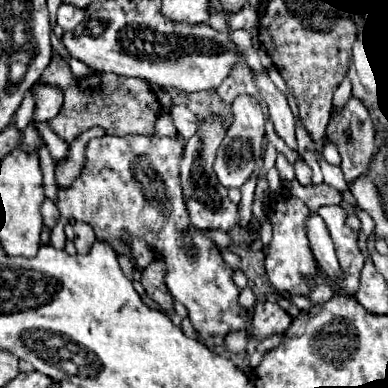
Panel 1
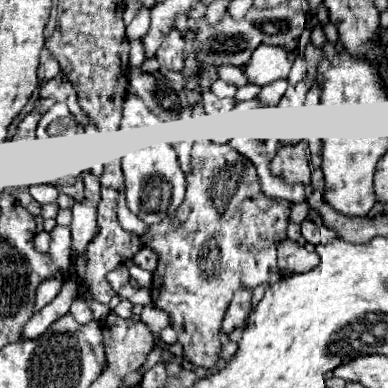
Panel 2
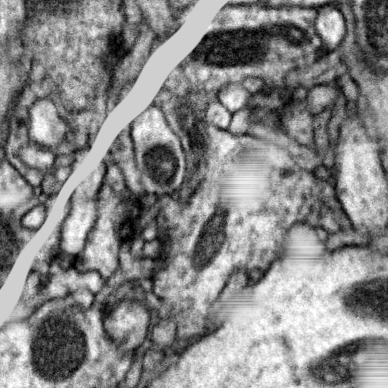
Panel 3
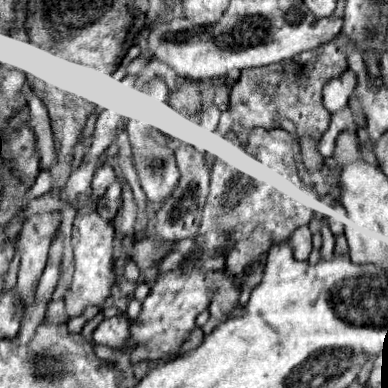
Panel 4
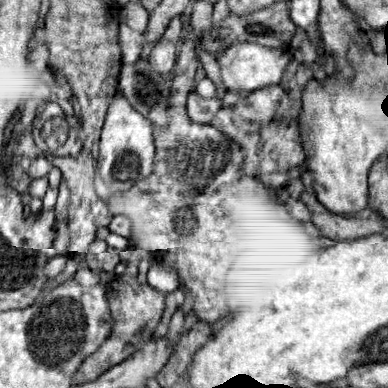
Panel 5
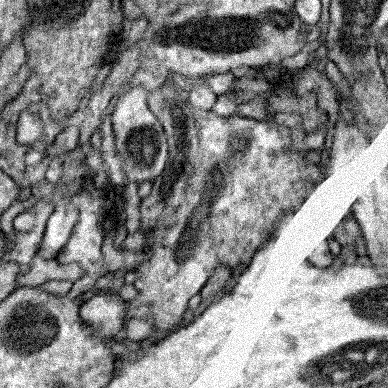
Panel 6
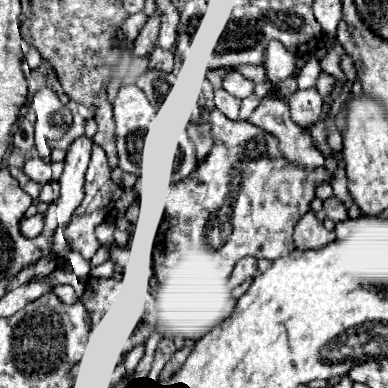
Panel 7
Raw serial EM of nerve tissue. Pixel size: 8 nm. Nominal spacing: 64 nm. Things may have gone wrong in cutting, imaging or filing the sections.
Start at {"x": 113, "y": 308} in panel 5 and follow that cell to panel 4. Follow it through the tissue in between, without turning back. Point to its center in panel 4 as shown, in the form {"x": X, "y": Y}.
{"x": 114, "y": 332}

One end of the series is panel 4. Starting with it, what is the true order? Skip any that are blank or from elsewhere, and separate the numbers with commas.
4, 1, 6, 3, 7, 2, 5

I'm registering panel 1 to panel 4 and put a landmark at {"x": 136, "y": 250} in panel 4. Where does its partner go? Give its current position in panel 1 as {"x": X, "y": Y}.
{"x": 245, "y": 235}

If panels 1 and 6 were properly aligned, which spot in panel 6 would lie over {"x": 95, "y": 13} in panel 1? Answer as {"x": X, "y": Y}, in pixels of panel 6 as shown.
{"x": 285, "y": 6}

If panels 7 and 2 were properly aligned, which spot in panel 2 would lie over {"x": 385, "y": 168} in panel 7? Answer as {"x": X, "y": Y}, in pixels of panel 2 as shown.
{"x": 367, "y": 176}

